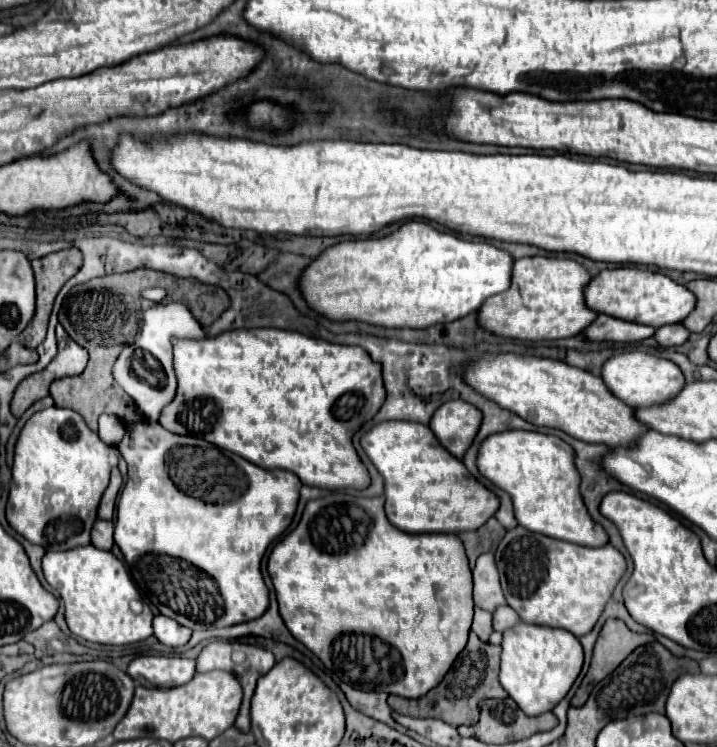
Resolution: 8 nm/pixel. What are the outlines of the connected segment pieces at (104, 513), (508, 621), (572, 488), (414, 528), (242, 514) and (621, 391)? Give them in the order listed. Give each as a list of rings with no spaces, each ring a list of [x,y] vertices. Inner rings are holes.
[[[117,468],[111,470],[111,482],[103,494],[103,500],[101,500],[101,506],[99,506],[99,518],[101,520],[111,520],[113,518],[113,512],[115,512],[115,502],[117,502],[117,494],[121,490],[121,484],[123,484],[123,478],[119,474]]]
[[[499,606],[493,614],[493,628],[497,632],[505,632],[509,630],[511,626],[515,626],[519,622],[519,616],[515,610],[511,610],[509,606]]]
[[[525,430],[491,434],[479,448],[477,466],[485,478],[511,494],[515,518],[527,530],[589,548],[599,548],[609,542],[609,536],[601,526],[599,534],[595,534],[595,522],[589,516],[579,492],[581,476],[575,466],[575,450],[561,438]]]
[[[381,422],[361,438],[361,446],[385,478],[387,518],[403,532],[457,534],[477,530],[499,510],[499,496],[473,478],[465,464],[453,458],[425,424]]]
[[[157,422],[129,426],[119,444],[119,452],[129,466],[129,480],[118,498],[113,538],[125,556],[143,600],[153,604],[163,616],[191,630],[225,628],[259,618],[269,608],[269,590],[263,582],[261,558],[269,544],[289,528],[295,516],[301,490],[299,478],[289,470],[263,470],[205,440],[177,436]],[[173,446],[193,446],[195,456],[209,458],[209,484],[201,498],[181,492],[169,478],[165,456]]]
[[[623,352],[609,358],[603,364],[601,376],[605,384],[609,386],[609,390],[631,408],[665,404],[673,396],[677,396],[685,386],[685,376],[677,364],[653,354],[645,354],[645,352]]]

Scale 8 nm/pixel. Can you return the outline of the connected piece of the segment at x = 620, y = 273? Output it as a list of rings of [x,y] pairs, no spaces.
[[[639,268],[601,270],[597,276],[591,278],[589,286],[585,286],[585,302],[597,314],[609,314],[613,318],[647,324],[653,328],[677,324],[693,310],[693,294],[689,294],[685,286],[673,282],[663,274]]]

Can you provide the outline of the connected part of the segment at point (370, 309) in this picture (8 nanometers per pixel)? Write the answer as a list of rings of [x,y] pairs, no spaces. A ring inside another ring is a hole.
[[[409,220],[383,238],[337,242],[301,274],[299,290],[317,314],[383,328],[429,328],[475,312],[485,298],[509,288],[513,258],[487,242],[467,242],[439,232],[424,220]]]

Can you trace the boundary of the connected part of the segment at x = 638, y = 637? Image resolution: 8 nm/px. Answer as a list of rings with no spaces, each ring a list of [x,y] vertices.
[[[609,618],[597,638],[593,660],[589,672],[585,676],[587,682],[601,682],[609,676],[635,648],[653,642],[655,636],[649,634],[635,634],[631,632],[623,620]]]

